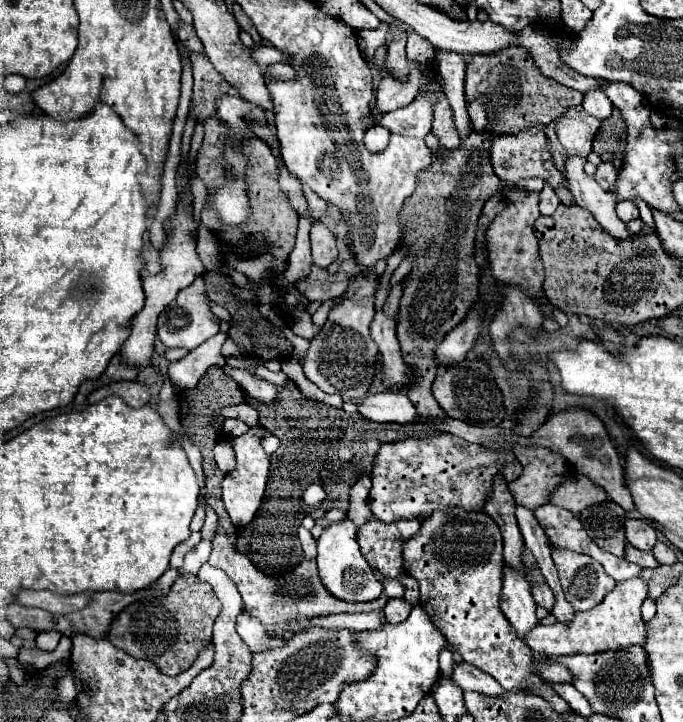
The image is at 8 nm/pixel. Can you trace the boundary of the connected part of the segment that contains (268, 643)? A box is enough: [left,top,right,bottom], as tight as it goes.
[237,610,287,653]

